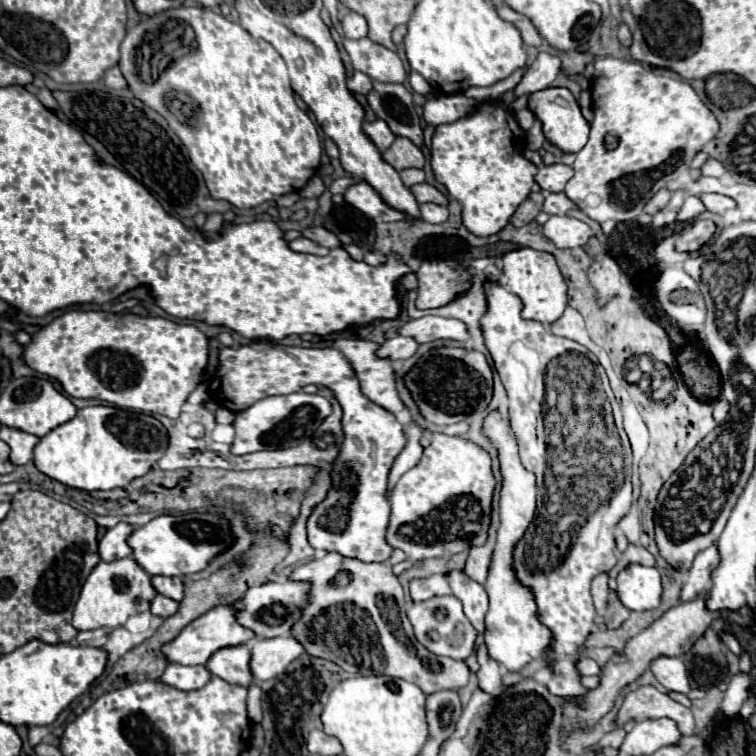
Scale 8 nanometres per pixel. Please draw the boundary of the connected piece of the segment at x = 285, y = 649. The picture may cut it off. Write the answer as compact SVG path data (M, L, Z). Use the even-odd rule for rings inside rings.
M292 635L270 639L260 637L252 649L252 673L260 681L272 679L304 653L306 653L304 645L296 641Z

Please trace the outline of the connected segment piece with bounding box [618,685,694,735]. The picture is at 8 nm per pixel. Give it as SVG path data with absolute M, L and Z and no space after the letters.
M652 685L640 687L624 697L622 709L618 713L618 725L624 725L628 719L644 721L644 719L660 719L660 717L674 719L684 735L694 733L692 711L688 707L672 701L668 695L660 693Z

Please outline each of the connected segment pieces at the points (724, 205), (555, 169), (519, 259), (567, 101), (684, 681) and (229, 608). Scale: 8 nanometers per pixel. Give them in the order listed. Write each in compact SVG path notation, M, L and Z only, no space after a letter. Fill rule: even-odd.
M708 193L708 195L700 195L700 199L704 201L704 205L718 215L724 215L728 209L736 207L736 201L726 197L726 195L716 195L716 193Z
M552 163L552 165L544 165L538 169L536 173L536 183L544 189L544 191L552 191L558 193L564 189L564 185L568 183L568 179L574 175L570 165L564 163Z
M524 247L524 249L504 253L502 265L506 275L506 289L518 295L524 303L524 309L522 309L524 319L538 321L542 325L552 325L562 317L564 309L568 307L568 285L556 265L554 255Z
M568 89L536 91L530 95L528 107L542 121L546 139L564 153L576 153L588 141L588 123Z
M660 657L656 659L656 663L652 663L652 673L656 675L656 679L668 689L668 691L678 691L678 693L688 693L690 687L690 679L684 667L684 661L680 657Z
M218 605L192 621L168 647L164 647L164 655L168 655L168 661L172 663L184 663L184 665L206 665L208 659L224 647L236 647L252 641L256 633L236 621L236 607L234 605Z

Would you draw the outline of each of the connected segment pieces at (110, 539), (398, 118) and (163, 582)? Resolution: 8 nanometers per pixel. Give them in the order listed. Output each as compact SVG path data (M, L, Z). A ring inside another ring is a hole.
M118 523L116 527L108 529L98 545L100 557L104 561L112 561L112 559L122 559L122 557L132 555L130 545L126 543L126 539L130 537L132 531L134 531L134 525L130 525L130 523Z
M374 81L374 89L368 95L368 105L376 117L384 119L394 135L408 137L414 145L422 147L422 127L412 103L412 93L404 85Z
M152 577L152 585L160 595L182 601L184 597L184 581L182 577Z

